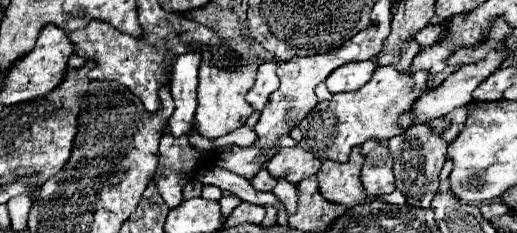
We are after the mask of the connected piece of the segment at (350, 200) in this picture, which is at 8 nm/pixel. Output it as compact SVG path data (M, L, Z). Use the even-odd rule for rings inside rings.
M354 148L350 154L350 160L346 164L340 162L322 162L316 180L320 194L334 204L342 204L348 210L352 206L358 206L360 202L366 202L364 186L360 182L360 168L362 168L364 156L360 154L360 148Z

